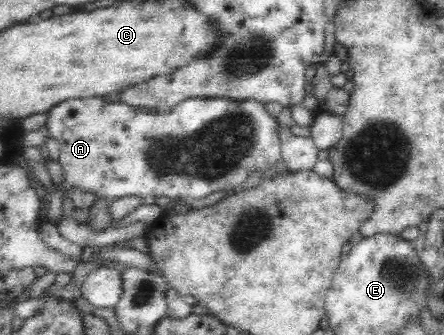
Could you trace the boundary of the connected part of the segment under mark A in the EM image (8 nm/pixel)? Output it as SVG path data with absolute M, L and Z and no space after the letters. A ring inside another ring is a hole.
M100 96L75 97L69 100L62 100L59 104L55 104L55 106L49 108L46 127L48 128L48 136L50 138L55 138L60 144L60 157L58 158L58 162L61 164L63 170L63 174L61 174L61 180L63 180L63 182L61 182L59 186L57 186L55 182L51 184L51 193L48 195L48 214L44 221L47 221L49 217L55 218L55 216L59 214L73 191L90 192L98 196L98 198L104 198L109 201L123 198L124 196L136 196L140 199L147 198L147 196L169 196L172 200L190 201L204 198L218 190L224 190L232 188L237 184L243 184L247 176L254 170L262 169L262 171L264 171L280 159L279 137L277 137L277 131L275 131L275 118L267 114L264 103L255 100L234 101L224 98L190 98L178 104L173 111L167 114L159 114L139 108L127 107L127 105L123 103L106 102L103 101Z

